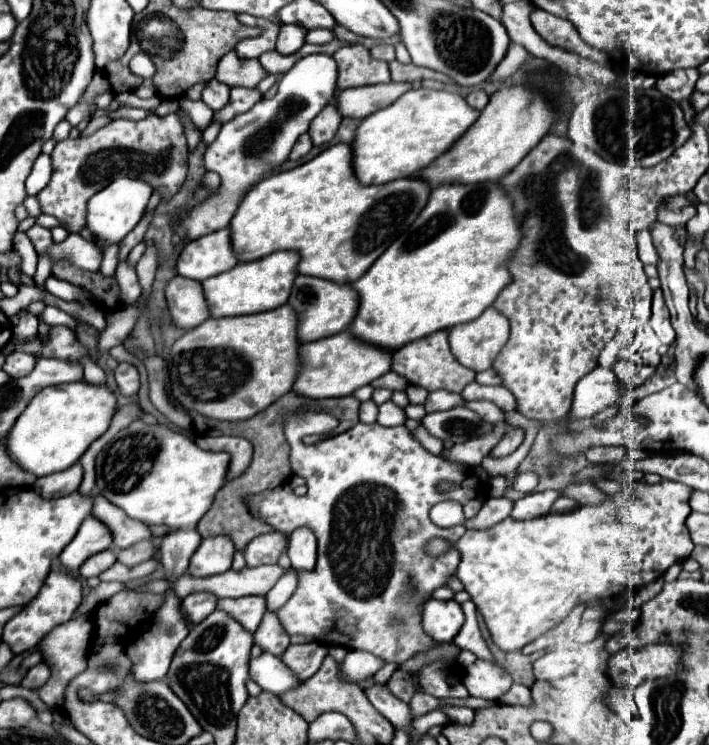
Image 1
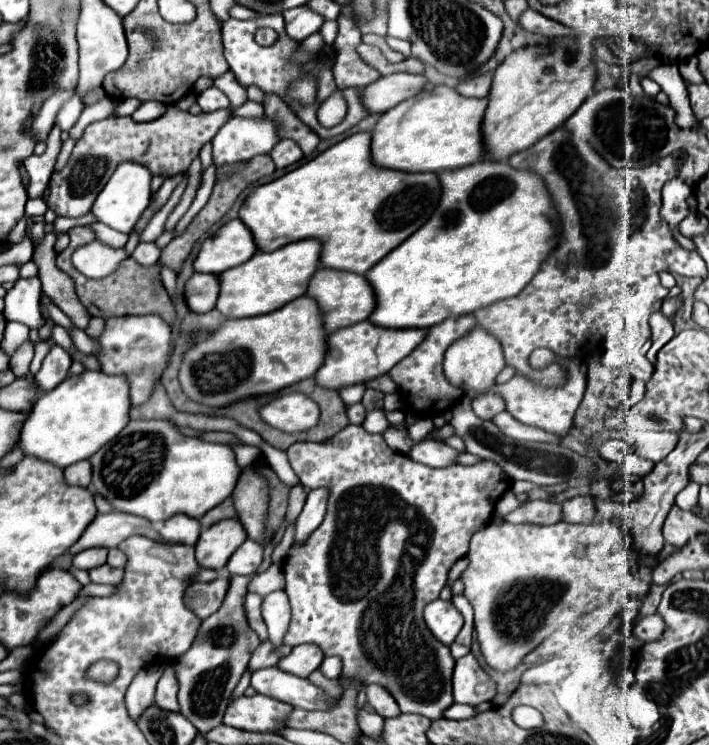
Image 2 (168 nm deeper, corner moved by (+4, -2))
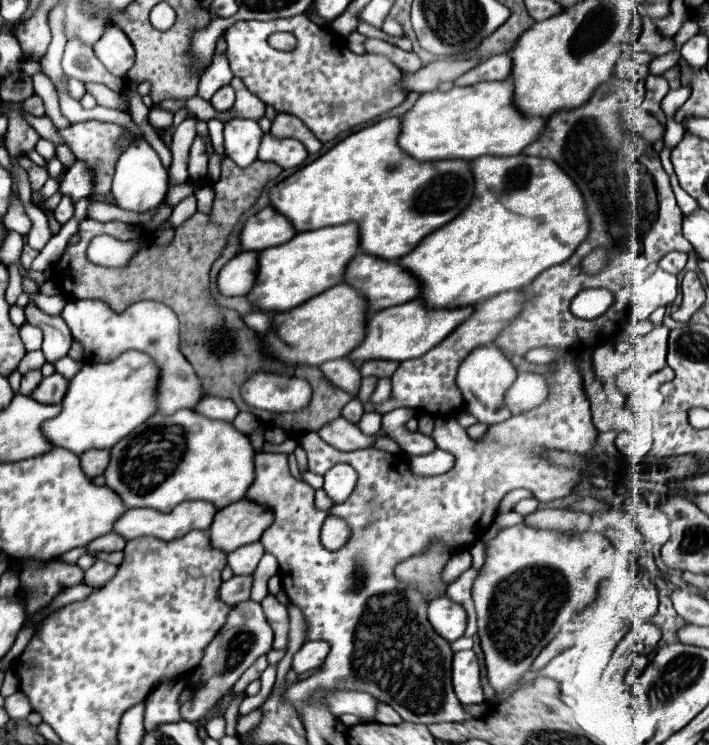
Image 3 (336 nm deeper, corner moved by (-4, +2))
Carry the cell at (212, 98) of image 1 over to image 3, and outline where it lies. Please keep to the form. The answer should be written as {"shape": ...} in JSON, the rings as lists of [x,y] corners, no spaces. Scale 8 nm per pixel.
{"shape":[[[224,85],[224,87],[220,87],[216,93],[214,93],[214,97],[212,97],[212,107],[216,109],[216,111],[228,111],[232,105],[234,105],[234,91],[232,91],[232,87],[230,85]]]}

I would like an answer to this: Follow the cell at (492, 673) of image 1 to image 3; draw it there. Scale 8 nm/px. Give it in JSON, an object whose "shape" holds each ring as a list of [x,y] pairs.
{"shape":[[[458,651],[452,657],[452,685],[462,705],[484,703],[480,687],[480,667],[474,651]]]}

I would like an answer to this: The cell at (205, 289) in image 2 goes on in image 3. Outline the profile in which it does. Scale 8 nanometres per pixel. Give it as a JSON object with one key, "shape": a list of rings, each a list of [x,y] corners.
{"shape":[[[238,253],[224,265],[218,275],[218,289],[222,295],[246,295],[256,281],[256,259],[258,253]]]}

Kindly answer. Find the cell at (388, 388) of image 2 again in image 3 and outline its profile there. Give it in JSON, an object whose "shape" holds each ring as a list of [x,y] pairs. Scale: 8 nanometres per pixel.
{"shape":[[[374,359],[374,361],[364,361],[364,363],[360,363],[360,373],[362,373],[362,377],[370,377],[370,375],[374,375],[374,377],[392,377],[392,373],[398,369],[398,365],[400,363],[396,363],[396,361],[386,361],[386,359]]]}

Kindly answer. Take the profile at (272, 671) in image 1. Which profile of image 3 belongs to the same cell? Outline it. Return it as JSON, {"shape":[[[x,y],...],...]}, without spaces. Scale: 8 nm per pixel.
{"shape":[[[330,691],[324,693],[322,701],[336,717],[352,713],[362,721],[374,721],[378,705],[378,701],[370,693],[360,693],[360,691]]]}

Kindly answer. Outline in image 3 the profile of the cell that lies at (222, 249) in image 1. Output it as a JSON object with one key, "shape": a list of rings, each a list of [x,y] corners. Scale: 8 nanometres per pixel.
{"shape":[[[266,207],[252,215],[240,235],[242,251],[262,251],[274,245],[282,245],[296,235],[294,225],[274,207]]]}

